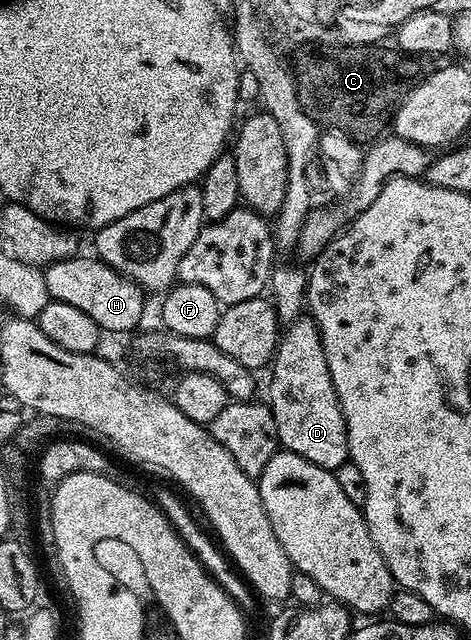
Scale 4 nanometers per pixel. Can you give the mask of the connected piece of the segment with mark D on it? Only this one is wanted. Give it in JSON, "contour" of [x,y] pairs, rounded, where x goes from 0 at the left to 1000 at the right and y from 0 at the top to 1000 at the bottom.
{"contour":[[[662,495],[628,497],[594,517],[588,548],[575,564],[577,575],[580,592],[571,597],[567,628],[584,650],[590,692],[622,709],[643,713],[643,719],[660,719],[660,725],[677,725],[677,731],[688,734],[715,734],[728,723],[743,720],[732,652],[715,623],[711,600],[703,600],[703,575],[694,575],[694,556],[686,550],[682,520]]]}

